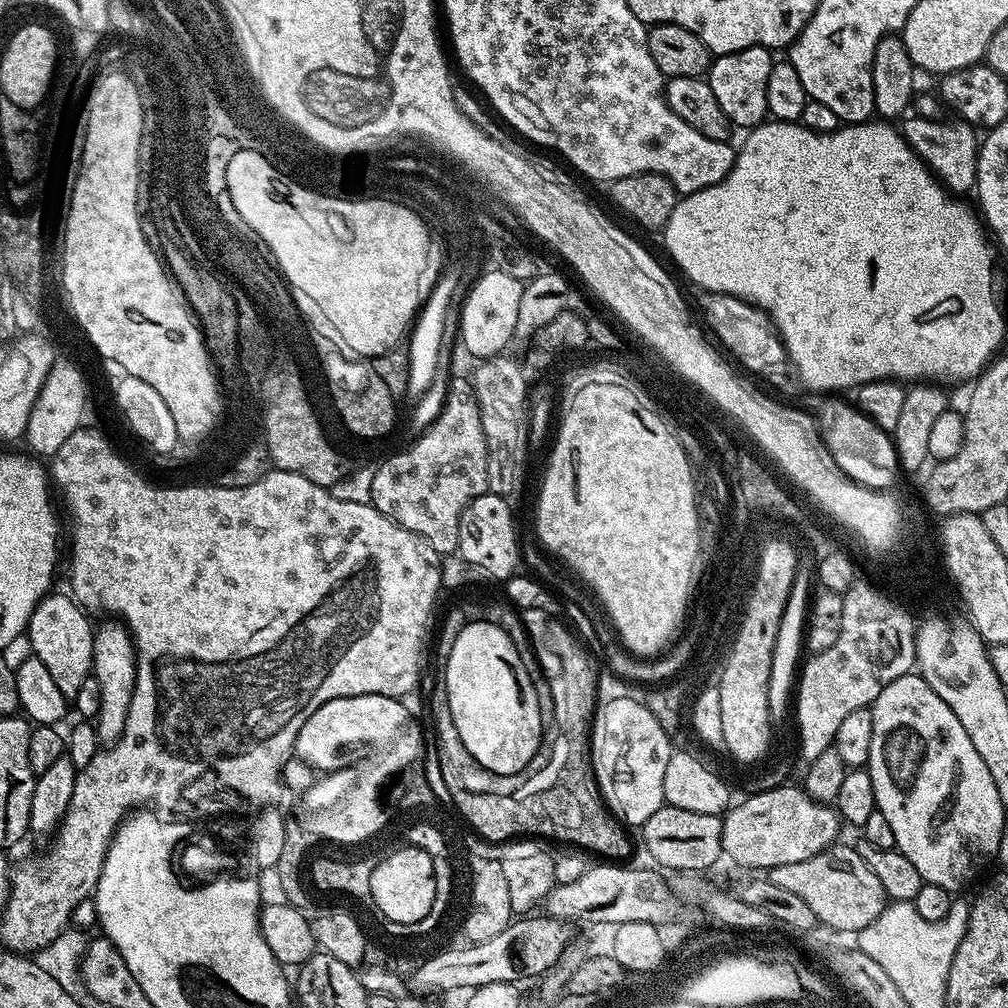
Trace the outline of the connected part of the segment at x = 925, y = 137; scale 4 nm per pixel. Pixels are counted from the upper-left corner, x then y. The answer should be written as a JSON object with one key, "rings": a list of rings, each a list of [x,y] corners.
{"rings":[[[924,116],[907,120],[902,124],[904,141],[920,155],[924,165],[932,171],[932,175],[953,194],[971,193],[976,186],[977,129],[963,122],[951,124],[948,120],[927,120]]]}

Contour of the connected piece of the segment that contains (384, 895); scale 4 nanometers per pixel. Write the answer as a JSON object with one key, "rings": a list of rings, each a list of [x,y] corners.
{"rings":[[[403,847],[390,853],[385,860],[377,859],[370,874],[370,894],[382,916],[392,926],[416,924],[429,918],[435,900],[437,868],[432,856],[422,849]]]}

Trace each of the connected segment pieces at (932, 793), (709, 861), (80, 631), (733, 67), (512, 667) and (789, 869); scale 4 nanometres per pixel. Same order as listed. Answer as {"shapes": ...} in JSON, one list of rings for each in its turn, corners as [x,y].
{"shapes":[[[[919,674],[889,682],[870,707],[874,734],[866,767],[874,782],[877,809],[886,814],[886,822],[894,830],[896,848],[918,870],[923,883],[957,890],[967,882],[975,864],[982,863],[984,856],[992,856],[1000,848],[1006,810],[1002,798],[998,798],[998,786],[994,786],[982,754],[974,750],[974,742],[962,730],[962,722],[958,722],[954,710],[934,694]]],[[[664,805],[641,825],[644,846],[661,869],[690,870],[698,874],[723,857],[721,846],[723,819],[716,815],[694,814],[681,807]]],[[[49,594],[34,610],[26,629],[26,641],[31,655],[37,656],[50,670],[58,690],[66,697],[75,697],[78,686],[92,675],[92,655],[94,654],[94,624],[88,621],[89,613],[77,604],[71,595]]],[[[747,48],[746,50],[738,50],[731,52],[725,56],[716,56],[712,61],[712,65],[708,67],[706,79],[710,90],[714,90],[714,98],[718,102],[718,106],[722,106],[722,114],[726,114],[729,125],[736,124],[743,130],[751,130],[757,124],[765,123],[768,116],[768,107],[766,106],[766,81],[770,79],[770,70],[774,63],[773,53],[766,48]]],[[[478,620],[467,624],[460,633],[454,638],[454,642],[447,649],[448,665],[444,668],[444,677],[442,683],[444,689],[448,691],[448,701],[450,702],[450,714],[454,718],[454,726],[456,727],[455,735],[465,744],[466,750],[475,758],[478,763],[486,770],[492,771],[494,774],[512,775],[529,767],[532,761],[537,759],[536,751],[540,748],[540,723],[542,717],[538,710],[538,694],[534,694],[534,682],[530,682],[530,674],[528,668],[524,664],[524,657],[519,648],[514,646],[514,642],[510,637],[497,626],[497,624],[488,624],[485,620]]],[[[837,842],[823,852],[806,858],[804,862],[790,862],[790,866],[774,866],[770,870],[770,879],[774,886],[783,886],[798,894],[810,910],[814,910],[821,925],[833,928],[836,932],[859,934],[870,922],[877,920],[886,907],[886,895],[882,884],[870,866],[857,854],[855,847],[843,848]]]]}

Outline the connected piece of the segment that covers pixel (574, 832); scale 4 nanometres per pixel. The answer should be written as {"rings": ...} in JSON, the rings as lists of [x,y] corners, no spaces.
{"rings":[[[576,664],[576,704],[554,704],[552,716],[556,720],[557,736],[552,740],[552,753],[544,760],[535,774],[535,782],[529,782],[515,790],[514,794],[474,793],[452,784],[442,786],[446,796],[452,799],[460,811],[459,819],[465,820],[481,841],[504,840],[512,842],[517,838],[540,838],[561,840],[564,844],[577,844],[585,853],[597,852],[597,857],[608,862],[624,862],[632,852],[625,825],[612,815],[596,781],[592,769],[590,733],[592,718],[598,707],[596,698],[597,673],[593,665]]]}

